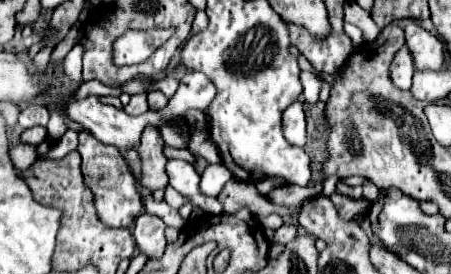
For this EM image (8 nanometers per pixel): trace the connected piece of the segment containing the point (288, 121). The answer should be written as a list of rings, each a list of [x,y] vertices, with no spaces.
[[[295,101],[283,111],[283,135],[291,145],[305,145],[305,115],[303,103]]]

